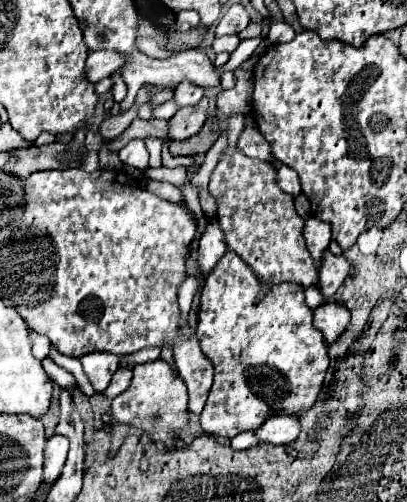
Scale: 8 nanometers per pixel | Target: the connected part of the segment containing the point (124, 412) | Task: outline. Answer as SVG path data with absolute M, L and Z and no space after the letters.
M162 358L134 366L130 388L112 400L112 416L118 422L142 428L154 444L172 446L174 434L188 422L188 396L184 384L180 382L180 376L176 376Z

